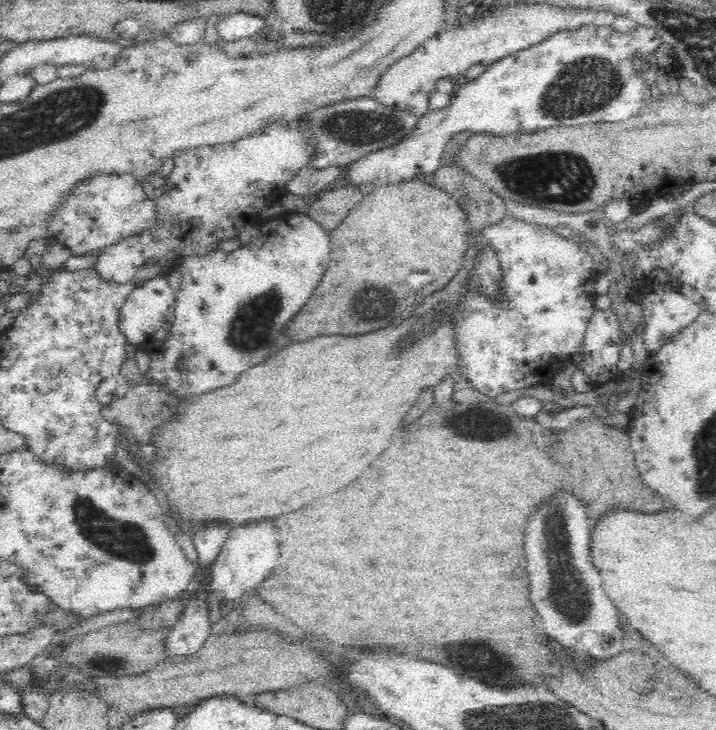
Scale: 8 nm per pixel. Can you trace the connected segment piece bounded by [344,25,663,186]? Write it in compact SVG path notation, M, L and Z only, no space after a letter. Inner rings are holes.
M595 25L584 26L579 30L565 31L564 33L556 34L550 38L546 38L541 43L536 43L534 46L528 47L524 50L519 50L510 56L501 58L500 60L494 61L489 64L485 69L485 72L480 74L475 79L467 80L458 92L455 93L452 102L448 106L441 108L440 110L428 110L422 117L420 117L420 122L416 126L416 130L412 134L408 134L404 140L400 140L398 144L394 146L388 146L382 150L376 152L365 154L360 160L348 165L348 176L344 176L344 180L348 181L350 185L360 186L360 184L372 184L373 186L386 186L386 184L394 184L394 182L407 181L412 179L417 174L423 176L433 173L440 164L443 163L442 152L452 140L454 134L460 134L460 132L470 132L472 134L480 133L492 133L495 135L505 135L505 134L519 134L519 133L531 133L532 131L551 129L552 127L575 127L595 123L603 122L620 122L620 120L626 120L634 114L638 114L644 106L648 106L648 102L654 100L654 84L652 83L652 77L654 74L650 71L650 58L652 54L656 52L656 49L662 44L662 39L656 30L648 26L636 26L628 32L616 32L614 28L610 26L606 27L596 27Z

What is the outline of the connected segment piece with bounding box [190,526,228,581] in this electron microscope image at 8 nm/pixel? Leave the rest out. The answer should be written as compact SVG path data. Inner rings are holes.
M212 526L212 530L192 530L191 538L193 540L194 550L200 563L201 573L199 576L202 580L208 581L208 567L216 556L220 553L220 548L226 540L228 530L222 526Z

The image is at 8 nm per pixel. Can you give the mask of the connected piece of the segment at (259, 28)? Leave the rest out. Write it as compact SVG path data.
M252 12L228 13L217 25L218 36L228 42L246 37L261 37L266 30L265 18Z

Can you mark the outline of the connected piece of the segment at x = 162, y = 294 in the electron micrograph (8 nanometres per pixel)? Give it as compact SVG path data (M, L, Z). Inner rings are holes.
M163 274L139 284L126 304L122 306L118 322L120 330L125 334L126 340L138 347L140 344L149 345L162 340L173 326L175 315L176 292L170 288L170 284Z

